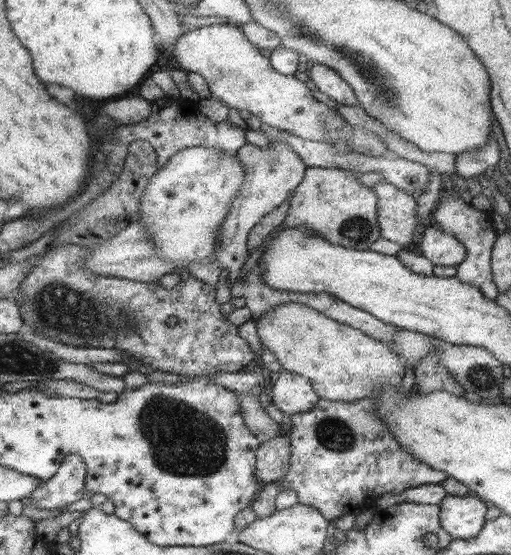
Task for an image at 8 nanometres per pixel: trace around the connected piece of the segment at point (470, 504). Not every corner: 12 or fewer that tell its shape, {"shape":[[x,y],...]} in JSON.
{"shape":[[444,496],[440,522],[453,539],[483,528],[486,507],[476,496]]}

